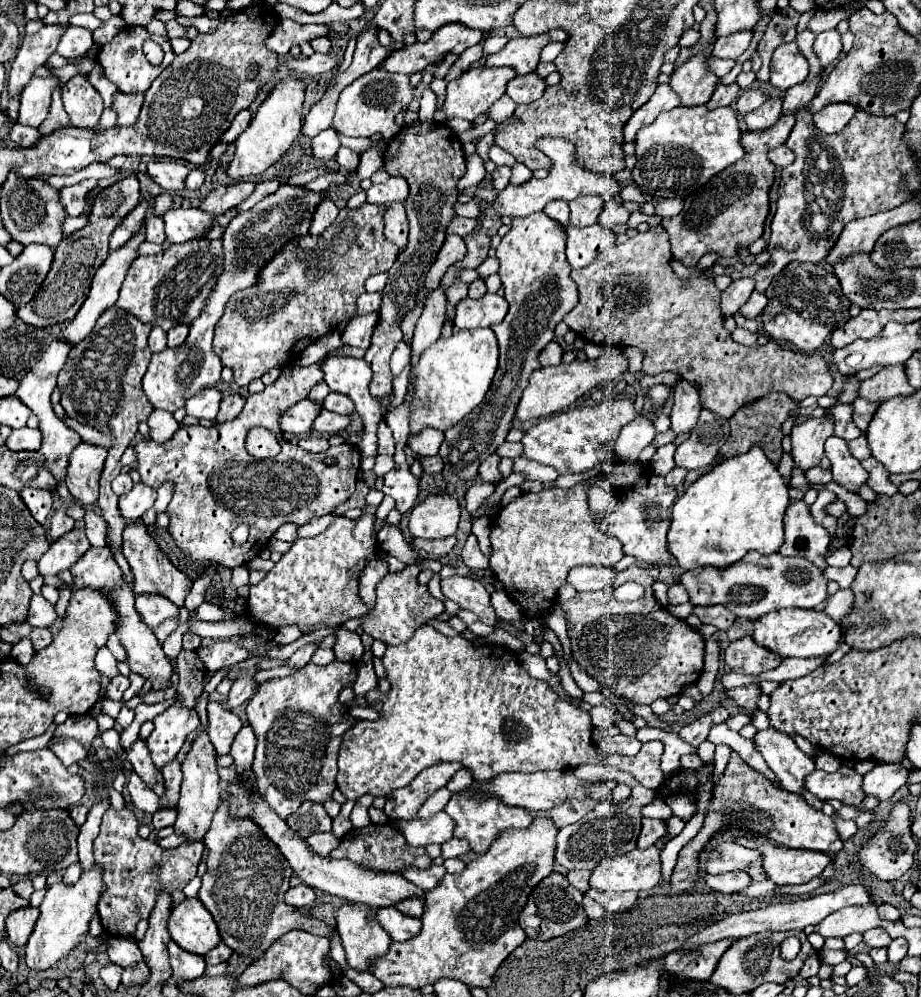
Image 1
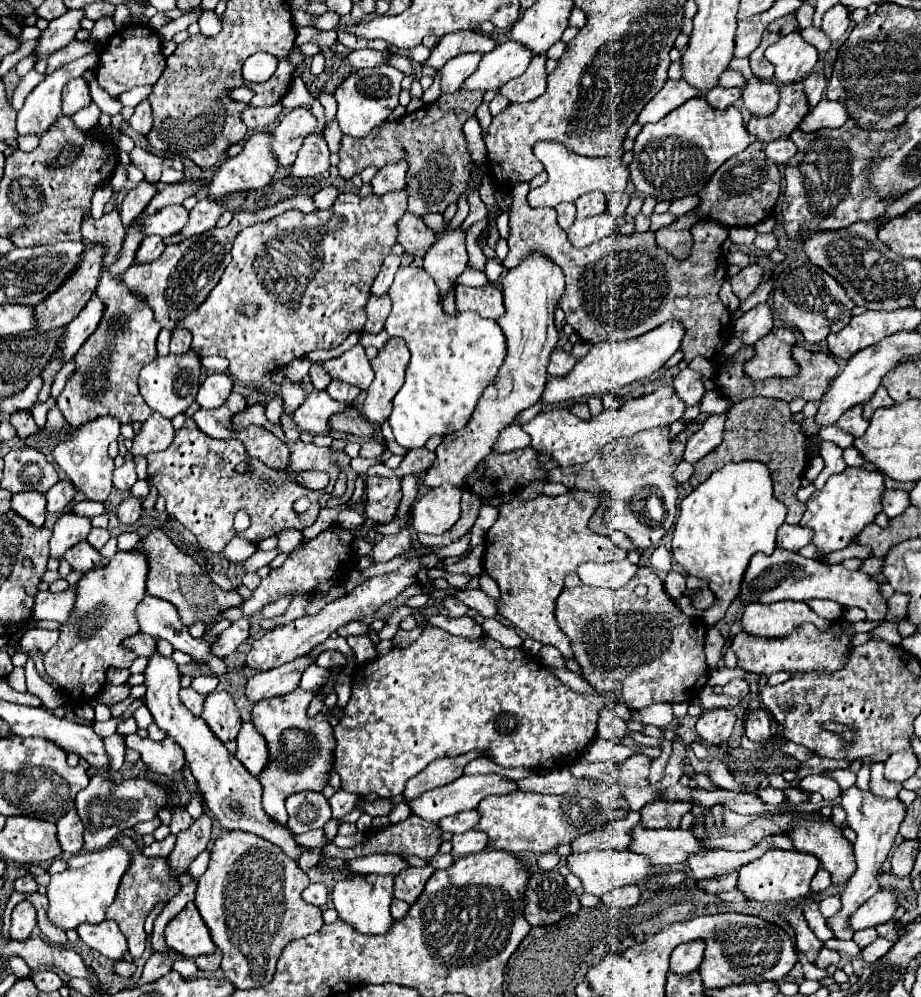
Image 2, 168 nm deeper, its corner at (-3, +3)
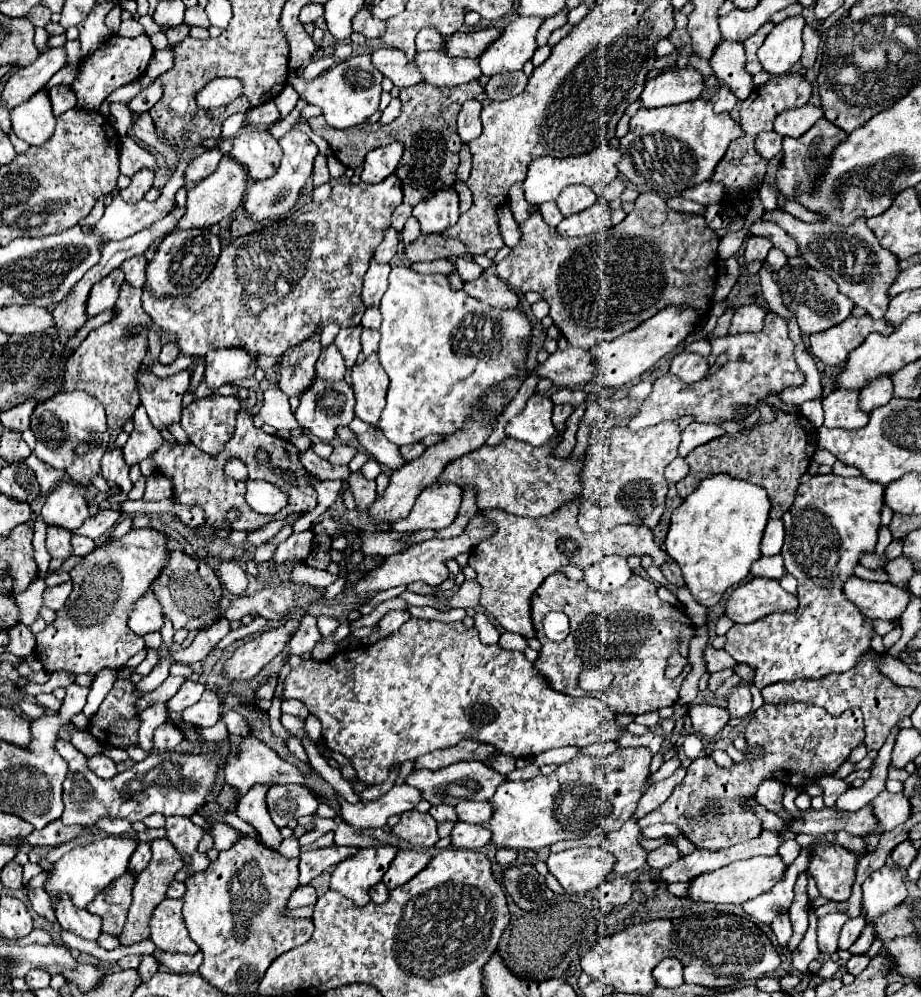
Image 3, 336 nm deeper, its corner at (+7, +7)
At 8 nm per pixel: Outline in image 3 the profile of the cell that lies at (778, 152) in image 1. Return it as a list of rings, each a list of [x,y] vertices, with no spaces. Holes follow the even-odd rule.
[[[774,131],[770,133],[760,133],[756,137],[756,151],[764,157],[764,159],[772,159],[782,151],[782,137]]]

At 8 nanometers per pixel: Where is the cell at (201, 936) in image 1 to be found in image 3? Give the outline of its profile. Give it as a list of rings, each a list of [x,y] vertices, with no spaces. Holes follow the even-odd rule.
[[[164,899],[150,921],[150,939],[154,945],[168,953],[194,955],[200,947],[188,937],[188,929],[182,917],[182,899]]]

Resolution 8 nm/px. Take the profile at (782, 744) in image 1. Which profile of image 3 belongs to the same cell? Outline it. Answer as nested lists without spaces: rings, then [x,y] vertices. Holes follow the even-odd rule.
[[[738,685],[728,695],[728,711],[732,719],[748,719],[752,713],[752,695],[746,685]]]

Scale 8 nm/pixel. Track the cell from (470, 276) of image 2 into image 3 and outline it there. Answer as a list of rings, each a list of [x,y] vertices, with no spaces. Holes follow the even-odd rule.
[[[448,259],[430,261],[430,263],[412,263],[410,267],[414,267],[414,271],[418,271],[418,273],[442,273],[446,277],[456,271],[456,263],[452,263]]]

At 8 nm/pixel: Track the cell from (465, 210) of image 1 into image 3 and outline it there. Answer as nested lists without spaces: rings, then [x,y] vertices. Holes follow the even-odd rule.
[[[410,217],[408,223],[406,223],[406,227],[404,227],[404,231],[402,231],[402,241],[404,243],[410,243],[416,237],[420,237],[420,223],[416,223],[414,217]]]

